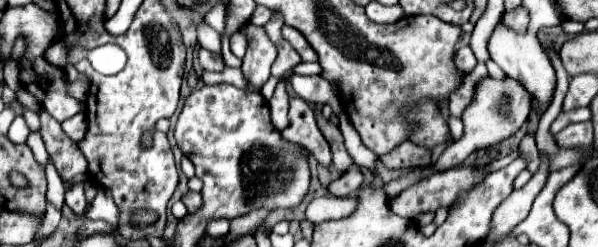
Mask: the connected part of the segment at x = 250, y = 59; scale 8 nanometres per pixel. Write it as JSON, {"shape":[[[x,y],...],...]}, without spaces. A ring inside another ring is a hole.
{"shape":[[[252,23],[242,25],[244,35],[248,37],[248,49],[242,59],[242,71],[250,81],[250,91],[262,87],[270,77],[270,67],[276,59],[276,47],[270,39],[258,39],[258,27]]]}

